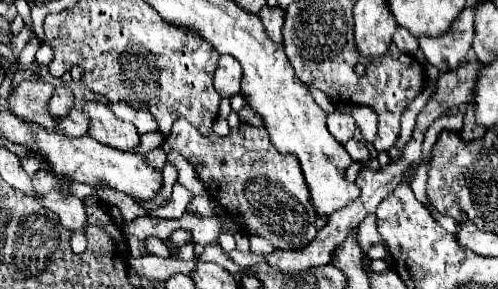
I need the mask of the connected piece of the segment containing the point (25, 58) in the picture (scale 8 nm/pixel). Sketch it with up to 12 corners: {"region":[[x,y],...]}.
{"region":[[38,38],[28,42],[20,52],[16,70],[28,70],[34,64],[34,54],[40,46]]}

